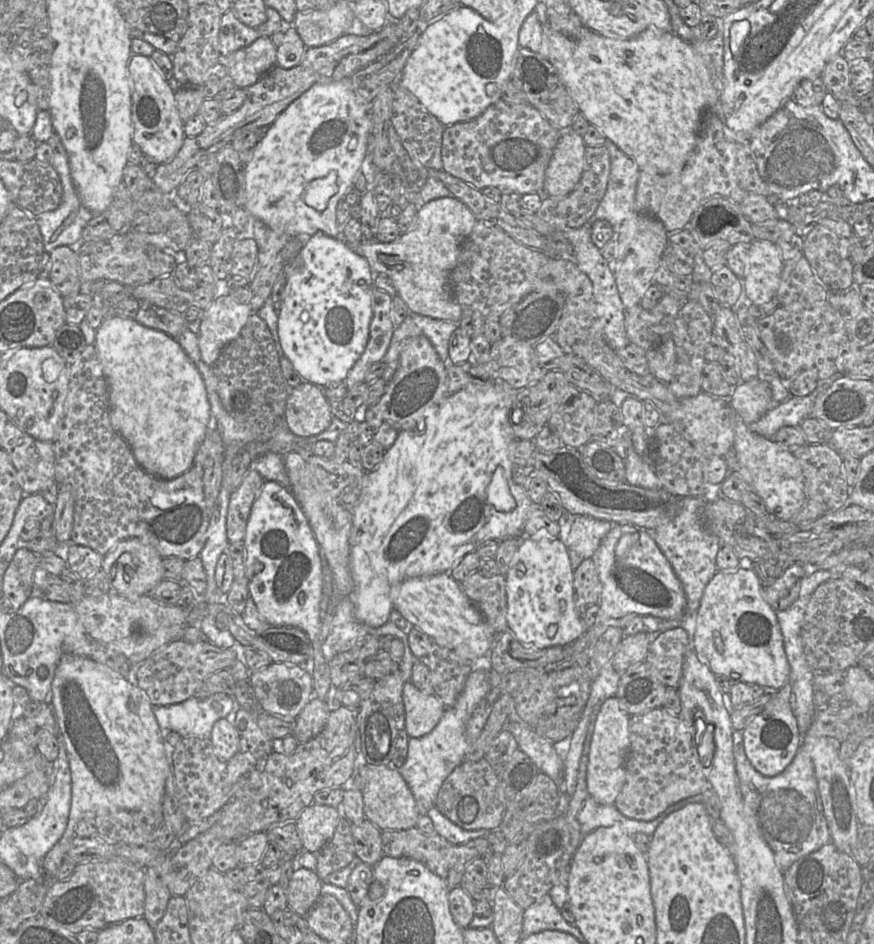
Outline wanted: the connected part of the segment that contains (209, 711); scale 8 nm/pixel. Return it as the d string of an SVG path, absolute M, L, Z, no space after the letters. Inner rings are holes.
M218 693L205 699L192 696L181 703L153 706L153 713L161 729L175 731L182 738L210 739L213 725L220 718L226 718L233 724L233 716L235 716L237 705L233 696ZM213 703L218 703L221 711L215 710Z

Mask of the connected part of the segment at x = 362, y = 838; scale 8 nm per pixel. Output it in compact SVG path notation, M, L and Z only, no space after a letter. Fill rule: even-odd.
M367 818L360 824L352 824L355 854L362 862L374 866L384 856L382 831Z

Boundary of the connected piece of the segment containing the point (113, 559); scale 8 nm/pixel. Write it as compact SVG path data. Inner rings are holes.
M128 538L118 542L103 556L102 569L114 592L125 597L139 597L149 595L149 592L164 579L162 559L152 545L138 538Z

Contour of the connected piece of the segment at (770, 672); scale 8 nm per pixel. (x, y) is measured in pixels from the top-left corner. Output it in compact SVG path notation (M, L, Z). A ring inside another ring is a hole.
M752 569L718 570L709 581L697 611L693 650L714 674L725 676L731 683L744 682L779 690L789 680L790 666L776 611L764 599L761 580Z

